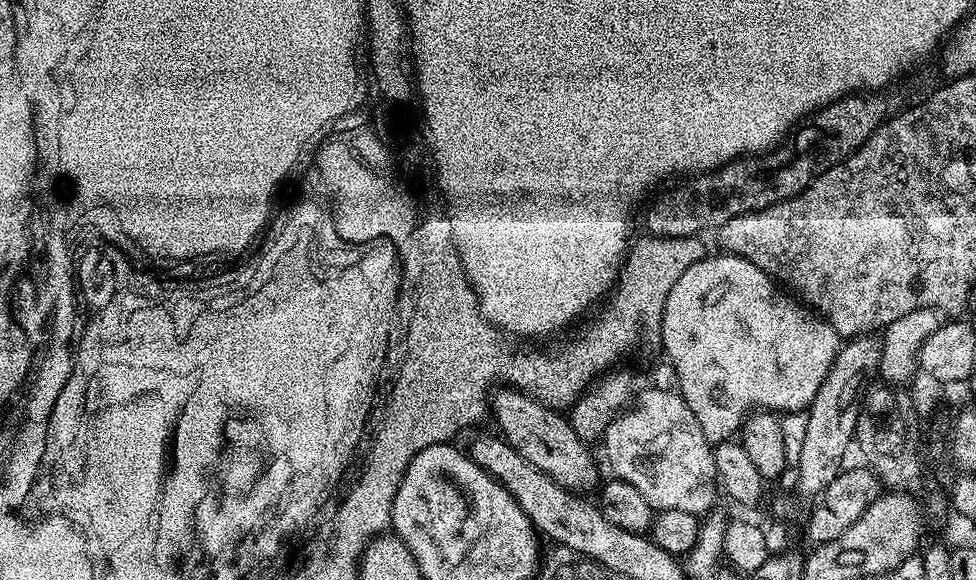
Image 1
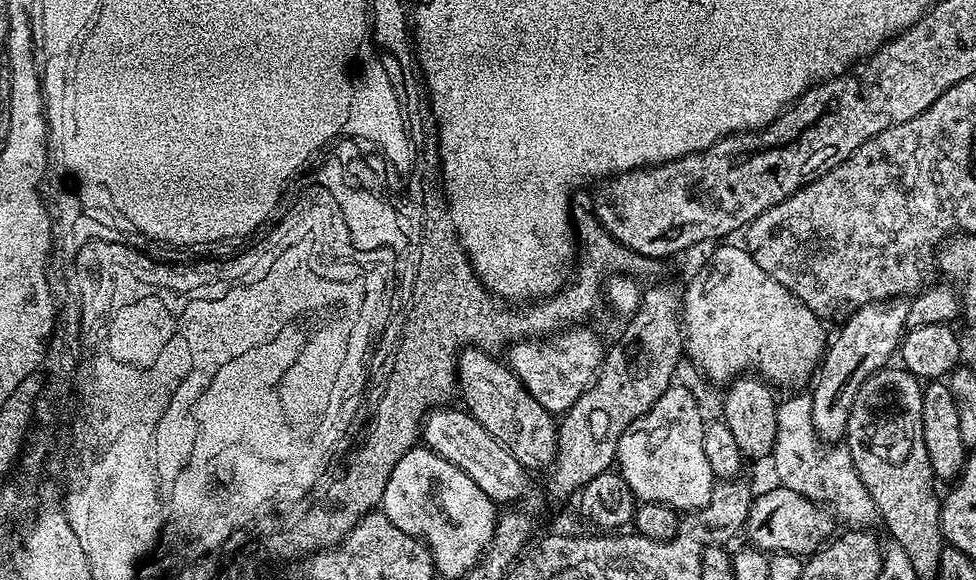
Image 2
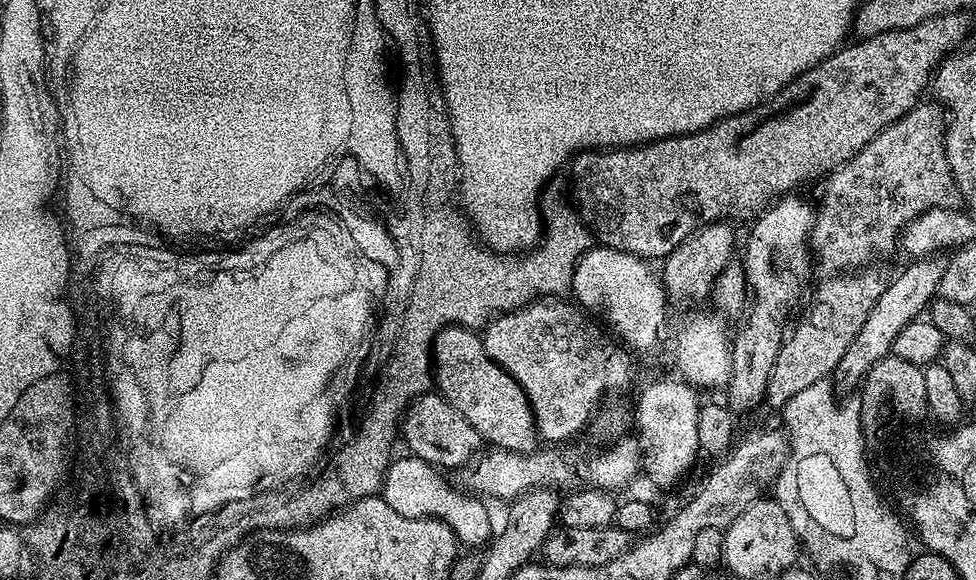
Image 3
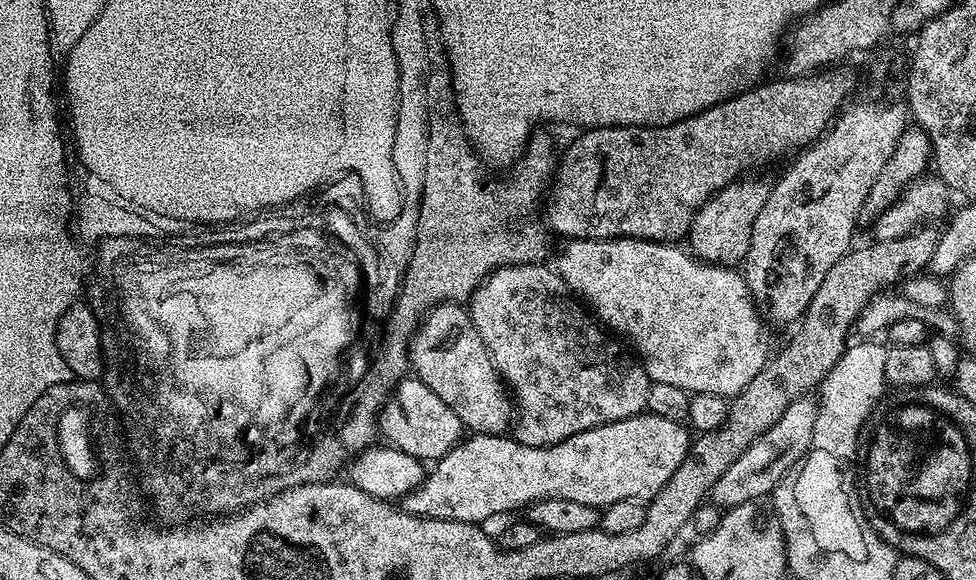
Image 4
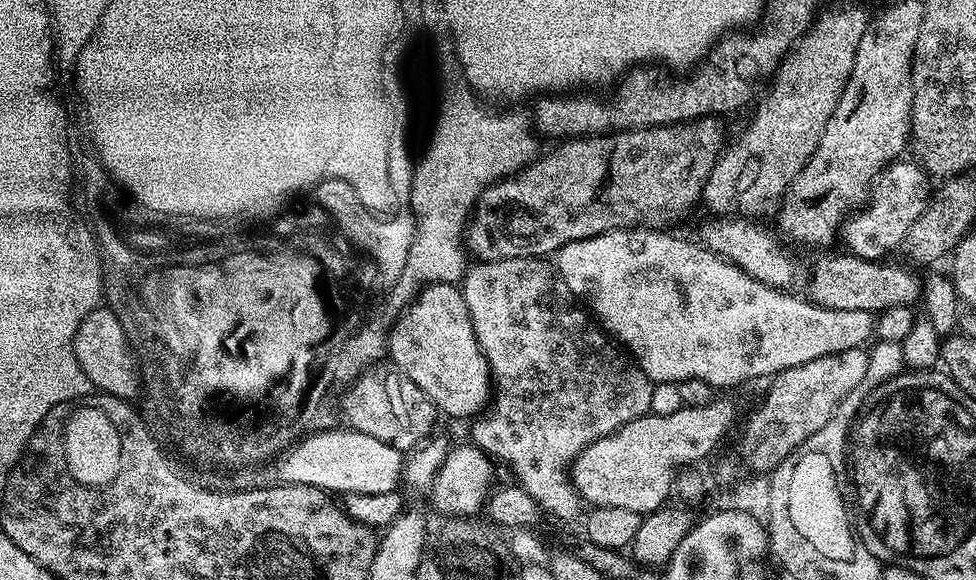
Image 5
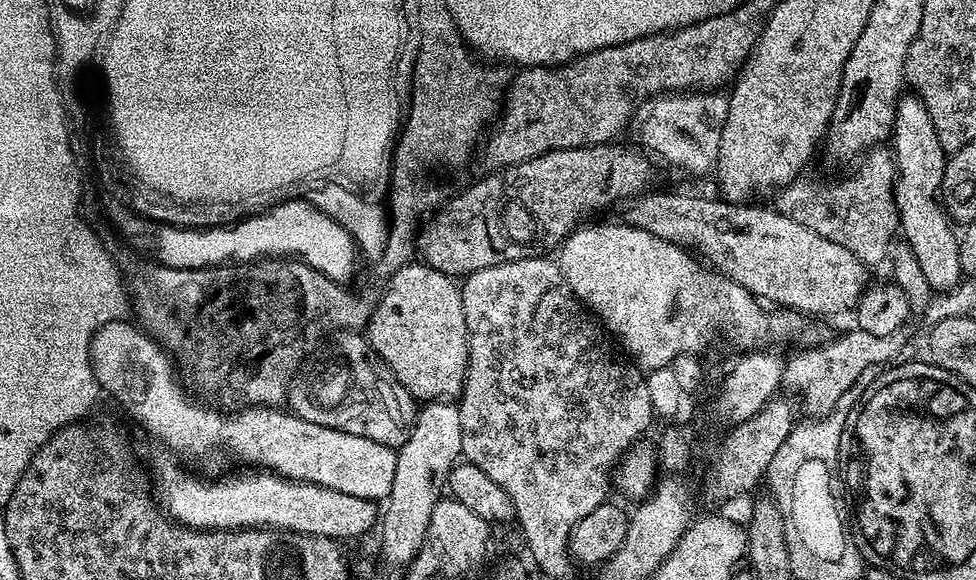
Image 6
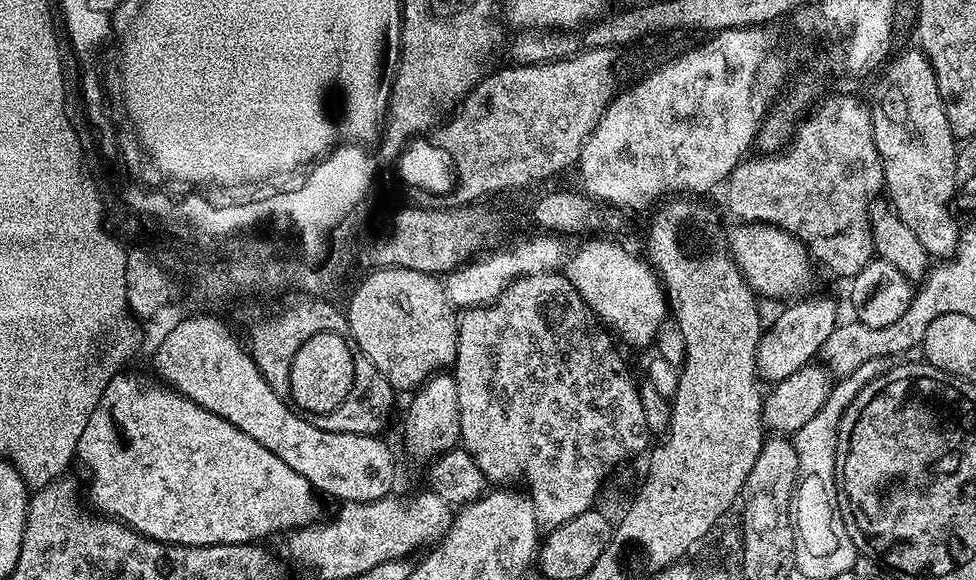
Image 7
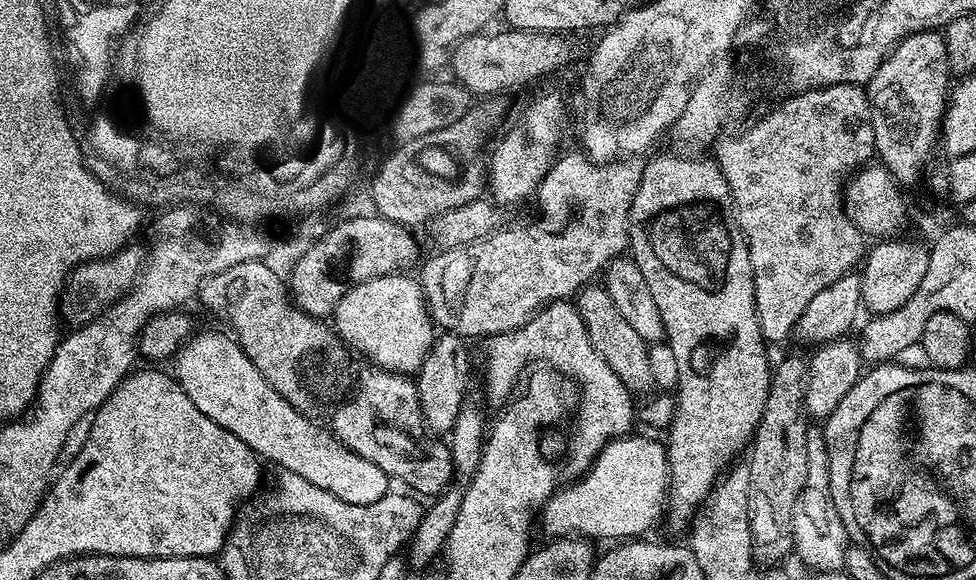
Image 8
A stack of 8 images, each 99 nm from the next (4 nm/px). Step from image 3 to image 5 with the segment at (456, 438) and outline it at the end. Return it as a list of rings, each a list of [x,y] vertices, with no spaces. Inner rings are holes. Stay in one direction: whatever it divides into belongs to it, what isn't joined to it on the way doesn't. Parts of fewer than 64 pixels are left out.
[[[384,362],[365,368],[343,393],[342,416],[348,419],[347,427],[351,431],[370,434],[370,438],[378,438],[378,442],[386,442],[386,446],[408,447],[408,450],[415,449],[433,435],[432,427],[438,419],[430,398],[426,398],[406,374]]]

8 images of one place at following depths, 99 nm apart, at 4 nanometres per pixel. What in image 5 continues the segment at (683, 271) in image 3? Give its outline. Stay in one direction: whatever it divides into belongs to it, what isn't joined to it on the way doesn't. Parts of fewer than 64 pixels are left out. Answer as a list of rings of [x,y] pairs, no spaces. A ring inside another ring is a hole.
[[[844,4],[841,8],[828,6],[817,15],[811,28],[780,63],[780,69],[770,81],[770,87],[755,101],[748,125],[733,140],[731,137],[727,141],[724,151],[716,159],[702,197],[703,207],[708,207],[713,217],[764,218],[760,216],[768,216],[771,212],[773,215],[779,209],[786,190],[794,178],[798,178],[806,162],[810,162],[814,150],[818,150],[822,130],[826,130],[826,122],[830,122],[838,106],[838,98],[842,98],[842,90],[846,90],[850,70],[854,70],[858,42],[862,42],[869,23],[867,10],[856,4]]]

